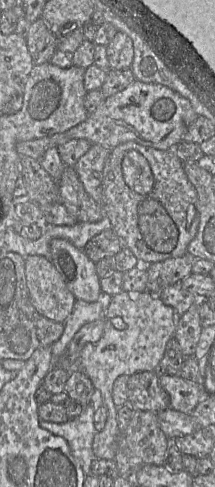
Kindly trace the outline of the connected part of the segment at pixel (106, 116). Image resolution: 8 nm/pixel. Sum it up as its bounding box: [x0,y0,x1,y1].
[16,80,197,161]

